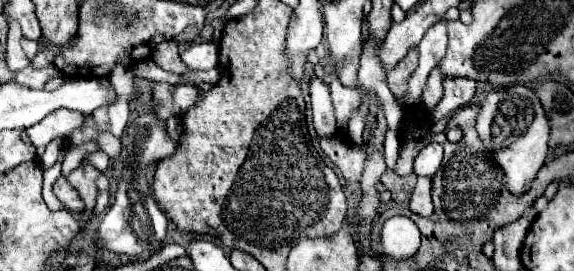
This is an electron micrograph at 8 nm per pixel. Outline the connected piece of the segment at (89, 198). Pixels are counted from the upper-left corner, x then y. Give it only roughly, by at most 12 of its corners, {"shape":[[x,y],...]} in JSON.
{"shape":[[82,163],[68,175],[68,183],[80,193],[84,215],[90,221],[96,205],[96,179],[100,171]]}

